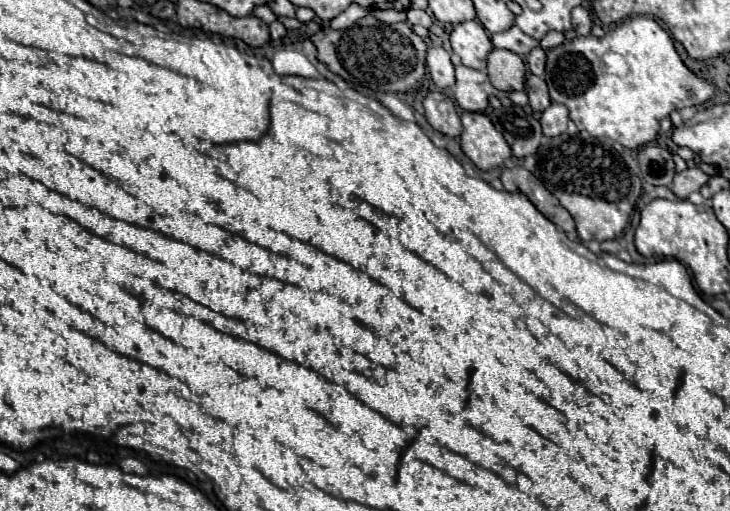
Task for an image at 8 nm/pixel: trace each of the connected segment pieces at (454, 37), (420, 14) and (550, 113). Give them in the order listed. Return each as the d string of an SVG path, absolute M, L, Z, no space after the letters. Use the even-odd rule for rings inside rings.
M469 20L455 26L455 30L451 32L451 48L463 60L465 66L485 70L487 56L493 50L493 44L483 24L477 20Z
M409 8L407 10L407 18L409 18L411 24L419 24L419 26L425 26L427 30L433 30L433 20L431 20L431 16L425 10Z
M551 104L541 114L541 128L545 136L559 136L567 130L569 122L569 110L563 104Z

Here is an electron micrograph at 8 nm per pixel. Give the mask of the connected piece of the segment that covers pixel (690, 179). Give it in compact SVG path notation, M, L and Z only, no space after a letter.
M687 168L687 170L675 174L671 190L675 196L687 198L691 192L697 192L707 180L709 180L709 176L705 172L701 172L699 168Z

